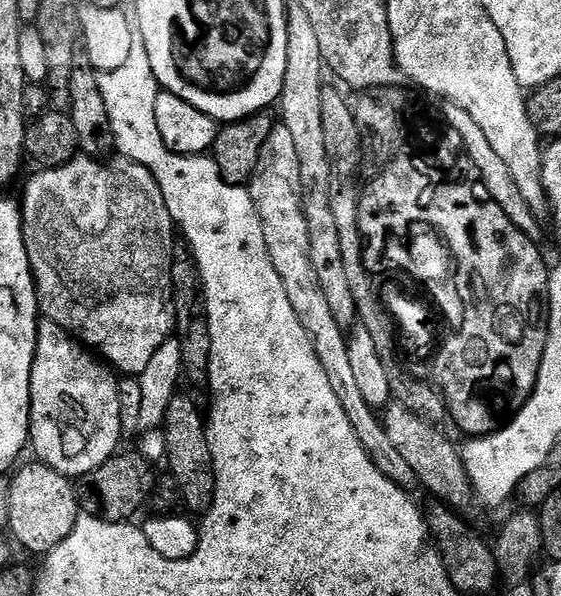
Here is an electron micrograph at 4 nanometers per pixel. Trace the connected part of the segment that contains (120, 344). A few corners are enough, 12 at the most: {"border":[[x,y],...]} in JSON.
{"border":[[78,155],[19,201],[40,316],[140,375],[175,329],[151,171]]}

